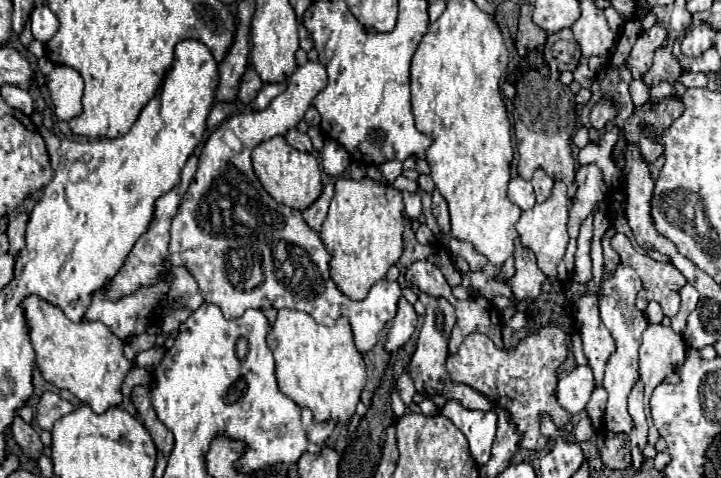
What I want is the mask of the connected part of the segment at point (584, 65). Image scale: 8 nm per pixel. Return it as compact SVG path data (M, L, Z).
M582 57L580 63L578 63L578 67L576 67L576 71L574 71L574 81L578 81L582 87L590 87L592 81L594 81L594 77L596 75L588 69L588 61Z

